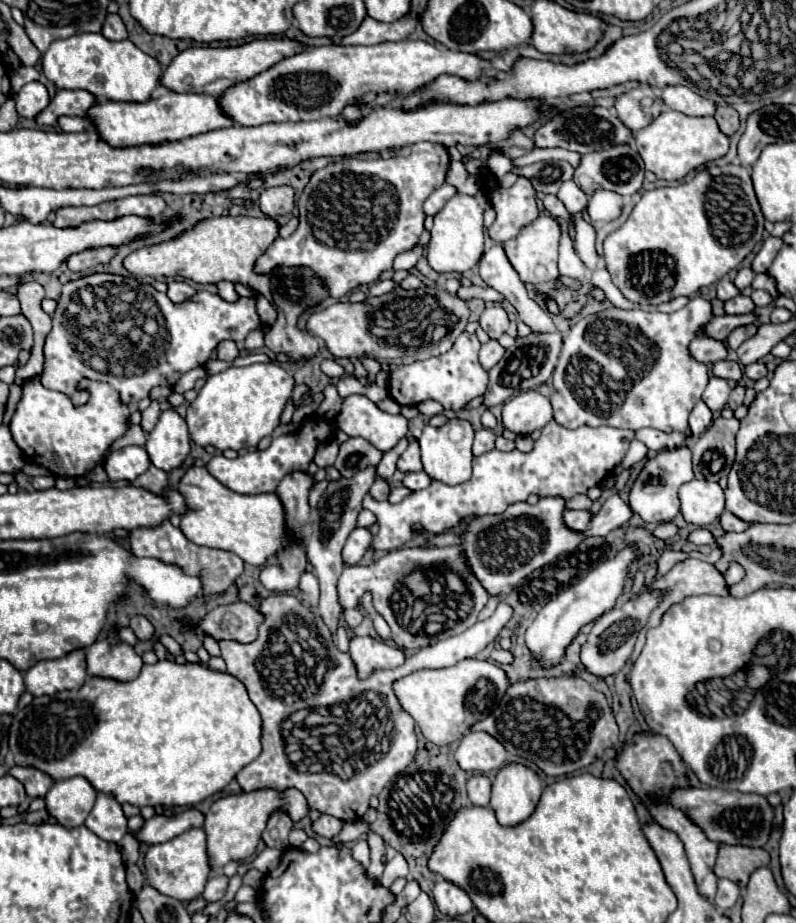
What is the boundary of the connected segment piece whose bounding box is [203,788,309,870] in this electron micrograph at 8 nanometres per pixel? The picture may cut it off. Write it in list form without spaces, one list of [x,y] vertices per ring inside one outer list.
[[[257,790],[257,792],[241,792],[233,796],[219,798],[209,812],[205,814],[203,830],[207,836],[207,856],[209,856],[209,866],[211,870],[225,866],[229,860],[245,860],[255,854],[255,848],[259,844],[261,832],[265,828],[265,822],[273,810],[289,810],[291,818],[299,822],[301,818],[309,816],[309,804],[305,796],[299,790]]]

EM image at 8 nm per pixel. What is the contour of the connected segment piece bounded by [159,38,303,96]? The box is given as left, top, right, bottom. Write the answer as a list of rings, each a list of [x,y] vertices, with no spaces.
[[[253,40],[243,46],[231,46],[231,48],[189,48],[179,52],[171,64],[163,70],[159,78],[159,86],[165,86],[173,92],[195,92],[195,94],[207,94],[217,96],[221,90],[227,90],[229,86],[237,82],[245,82],[245,78],[253,78],[253,74],[261,74],[261,70],[267,70],[269,66],[277,64],[281,58],[287,58],[289,54],[297,54],[297,50],[303,50],[301,44],[295,44],[291,40]]]

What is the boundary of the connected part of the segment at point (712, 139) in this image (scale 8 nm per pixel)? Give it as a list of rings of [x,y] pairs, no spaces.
[[[665,108],[649,126],[635,134],[639,156],[645,162],[645,168],[663,180],[681,180],[691,170],[721,158],[729,150],[729,138],[717,130],[713,116],[693,118],[675,110]]]

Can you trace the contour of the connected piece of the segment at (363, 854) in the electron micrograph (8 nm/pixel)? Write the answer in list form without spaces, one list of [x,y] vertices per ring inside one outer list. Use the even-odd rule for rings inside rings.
[[[359,840],[357,846],[353,846],[353,856],[355,856],[363,866],[369,866],[369,846],[367,846],[367,840]]]

